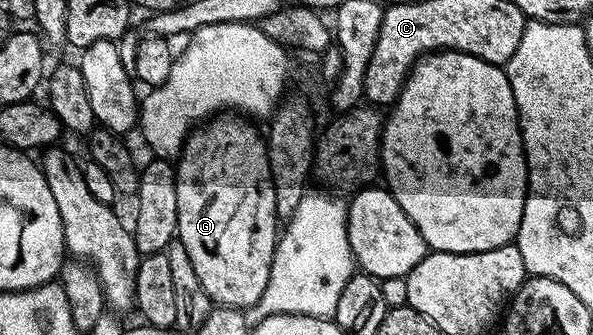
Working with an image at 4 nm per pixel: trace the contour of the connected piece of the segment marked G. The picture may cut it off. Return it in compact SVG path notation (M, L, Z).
M233 113L210 118L186 138L175 163L179 201L176 238L183 241L183 249L187 249L187 257L191 257L191 266L214 304L242 309L253 307L255 301L263 297L279 238L275 189L271 169L268 168L266 140L262 132L257 132L248 122L252 123L248 118Z

